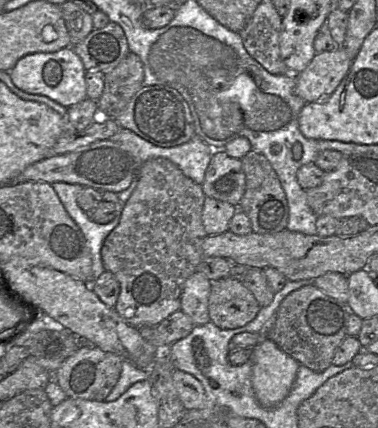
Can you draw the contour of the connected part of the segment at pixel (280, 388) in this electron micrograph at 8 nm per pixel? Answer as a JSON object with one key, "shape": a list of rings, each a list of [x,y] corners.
{"shape":[[[272,340],[257,343],[251,352],[252,385],[262,407],[278,405],[290,392],[299,362]]]}

